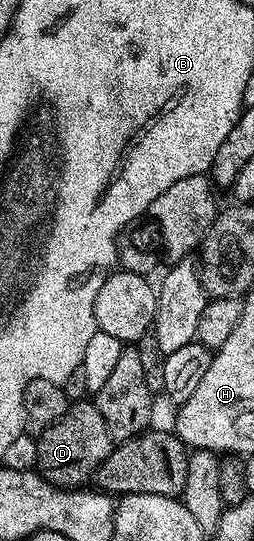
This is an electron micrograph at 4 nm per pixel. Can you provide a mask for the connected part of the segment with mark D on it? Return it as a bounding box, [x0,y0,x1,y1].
[35,402,111,489]

